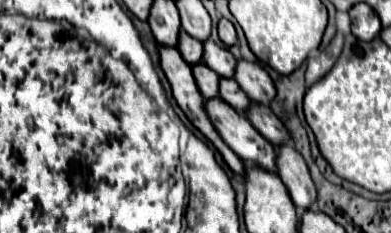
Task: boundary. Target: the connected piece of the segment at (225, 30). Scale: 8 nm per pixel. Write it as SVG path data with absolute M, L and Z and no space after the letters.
M219 19L217 23L217 33L219 33L219 39L225 43L225 45L237 45L237 35L235 35L235 27L231 21L227 19Z

